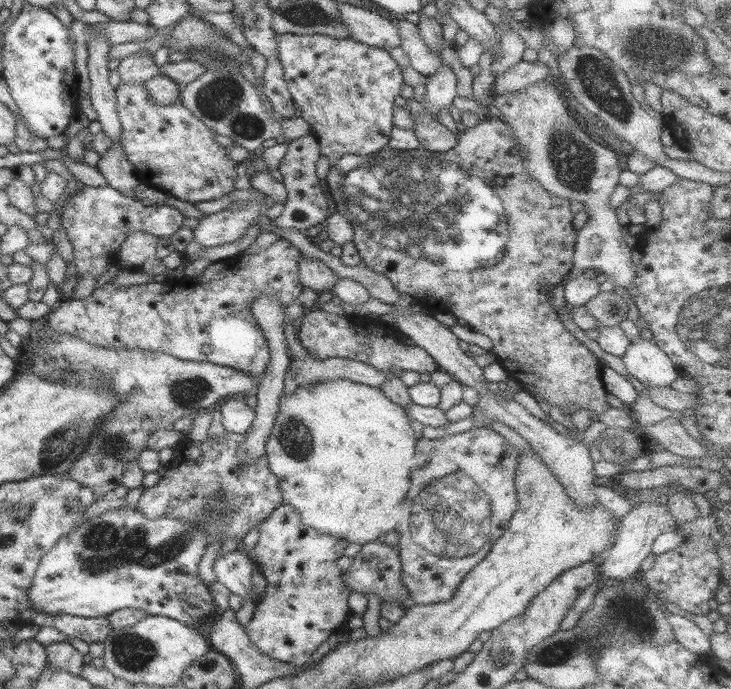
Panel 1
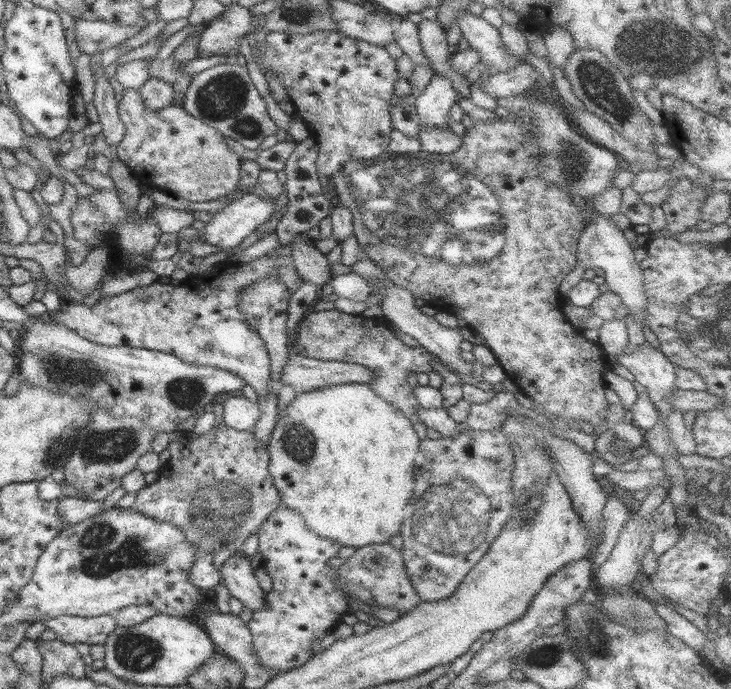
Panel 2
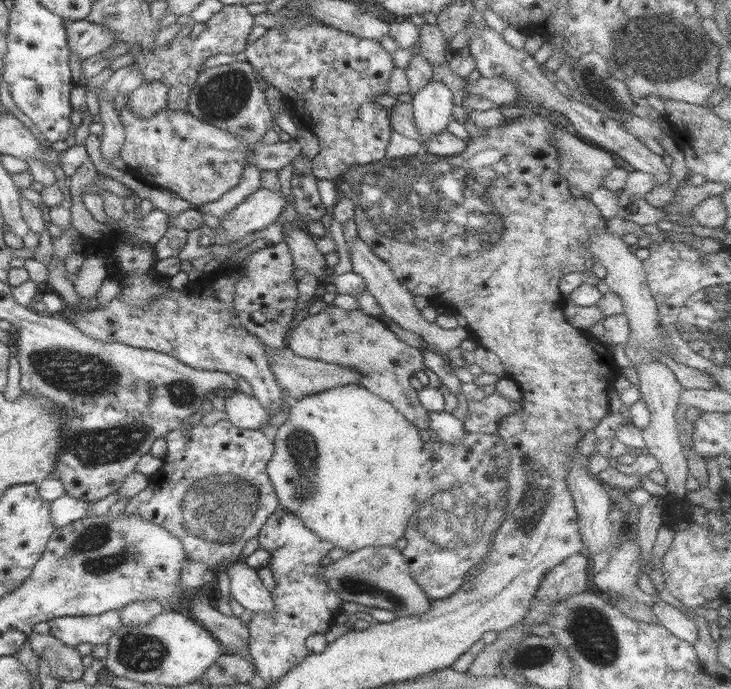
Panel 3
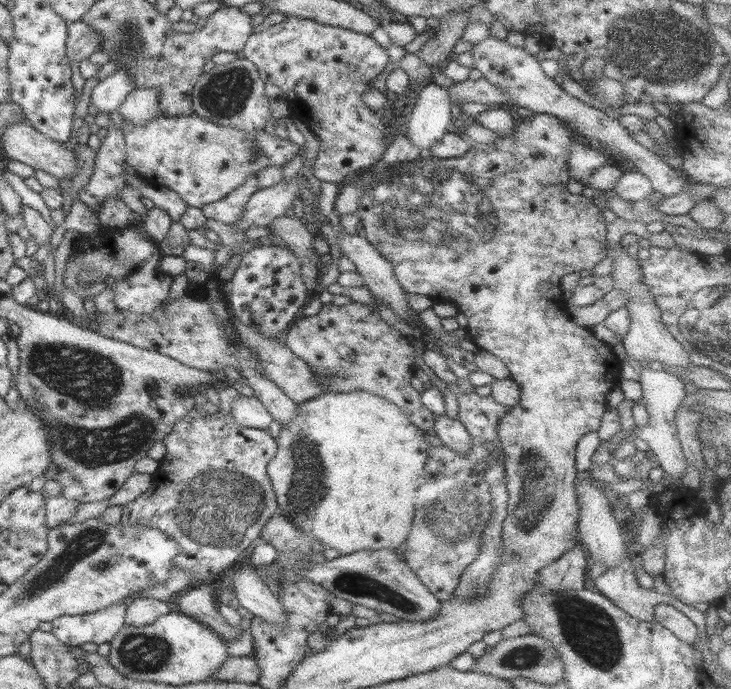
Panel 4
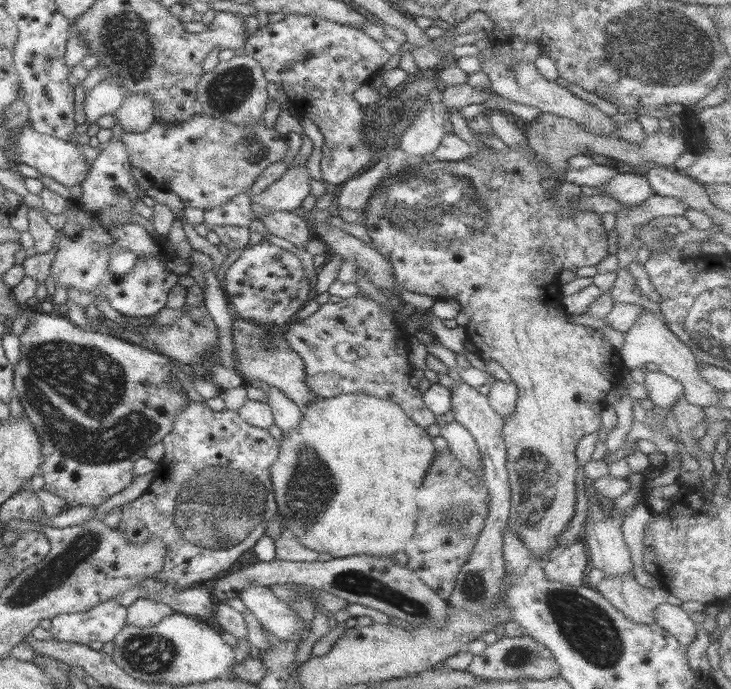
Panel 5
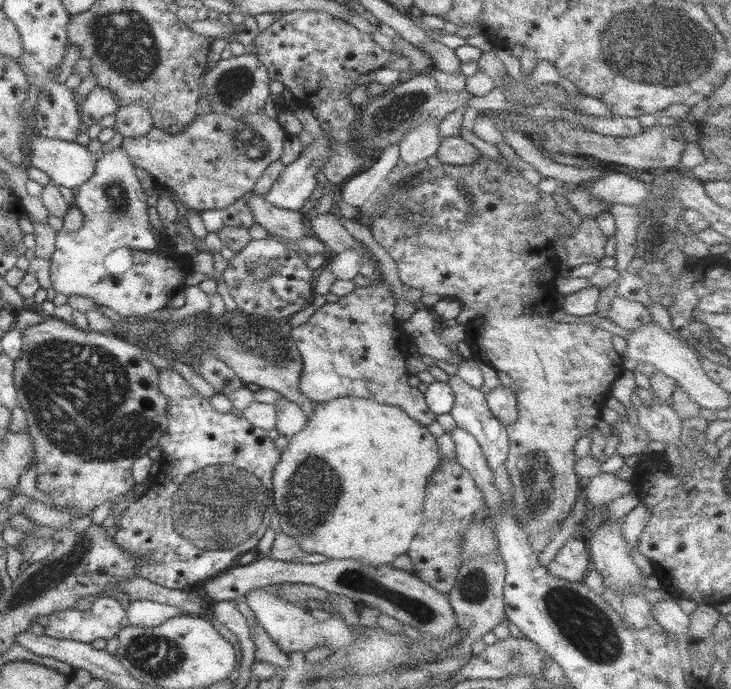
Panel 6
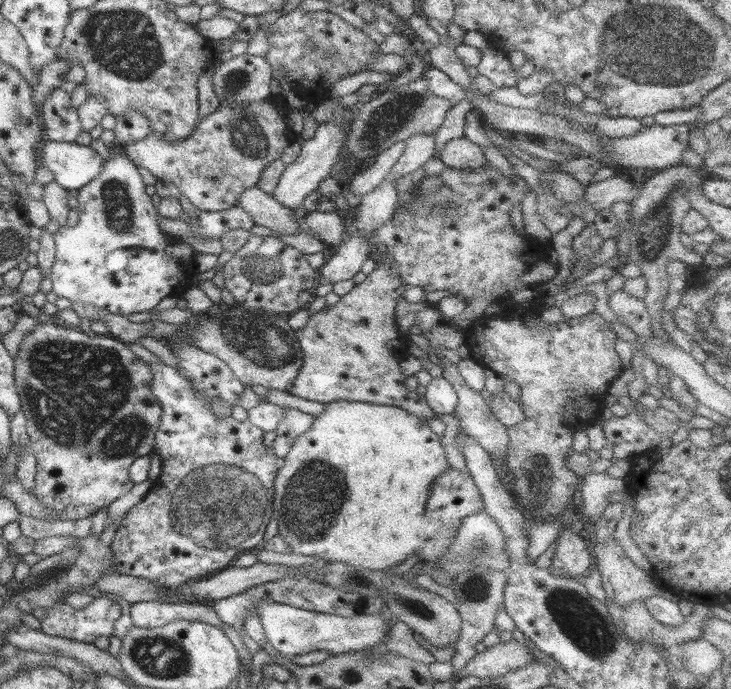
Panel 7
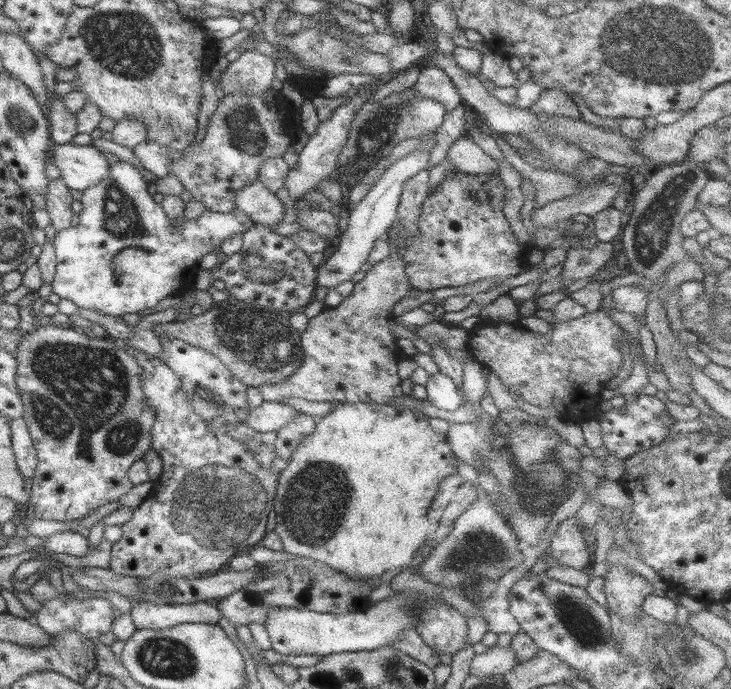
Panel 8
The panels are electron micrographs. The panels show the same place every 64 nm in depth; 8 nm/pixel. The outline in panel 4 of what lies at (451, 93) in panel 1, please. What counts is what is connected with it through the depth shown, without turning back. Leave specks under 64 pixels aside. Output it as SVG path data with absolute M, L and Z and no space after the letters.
M430 83L416 91L416 104L408 116L404 134L416 148L430 149L448 133L451 125L451 103L446 89Z

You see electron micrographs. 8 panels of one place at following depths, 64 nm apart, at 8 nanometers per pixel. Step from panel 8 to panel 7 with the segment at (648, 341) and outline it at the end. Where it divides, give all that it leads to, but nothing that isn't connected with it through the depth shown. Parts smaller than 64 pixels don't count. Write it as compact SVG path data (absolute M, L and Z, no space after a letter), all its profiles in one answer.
M620 289L609 296L609 305L618 317L618 322L632 328L640 339L653 336L652 318L643 299L626 295L624 289Z

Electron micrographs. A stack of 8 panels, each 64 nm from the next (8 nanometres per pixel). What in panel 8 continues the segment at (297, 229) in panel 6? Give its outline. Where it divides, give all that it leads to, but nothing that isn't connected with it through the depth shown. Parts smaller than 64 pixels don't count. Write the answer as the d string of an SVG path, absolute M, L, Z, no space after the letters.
M256 180L242 188L235 199L235 208L244 211L254 223L276 228L284 218L284 205L275 194Z

